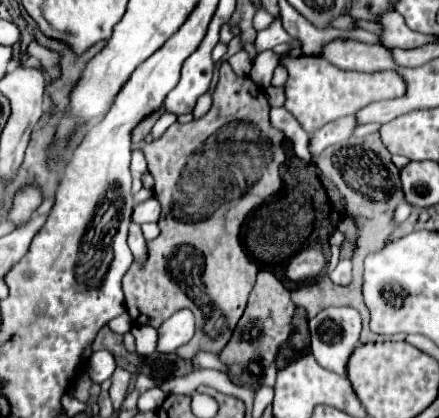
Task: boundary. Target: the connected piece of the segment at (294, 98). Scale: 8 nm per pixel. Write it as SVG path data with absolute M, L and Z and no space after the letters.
M284 56L280 60L288 68L288 80L284 84L286 90L286 110L296 116L296 120L302 124L302 128L312 134L320 130L320 126L344 118L350 114L356 114L358 110L368 106L376 100L388 100L398 98L404 94L404 82L396 72L346 72L324 60L322 56L300 56L300 58L288 58Z

